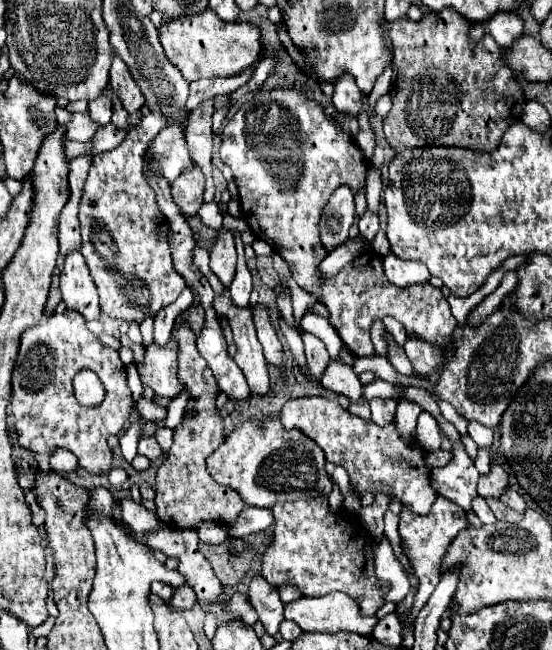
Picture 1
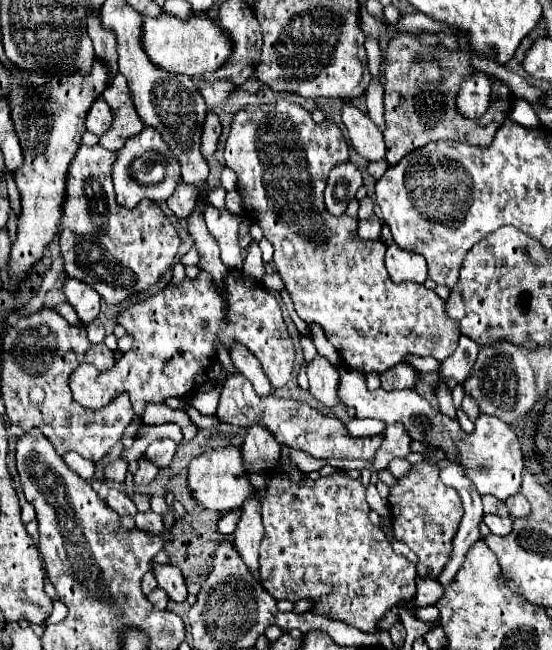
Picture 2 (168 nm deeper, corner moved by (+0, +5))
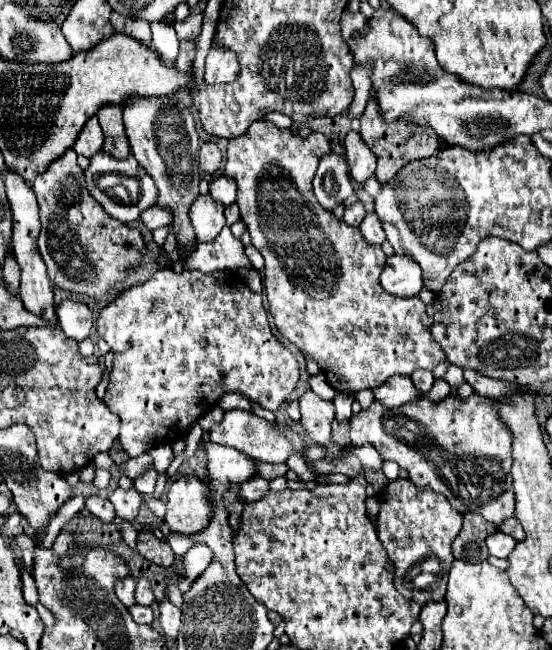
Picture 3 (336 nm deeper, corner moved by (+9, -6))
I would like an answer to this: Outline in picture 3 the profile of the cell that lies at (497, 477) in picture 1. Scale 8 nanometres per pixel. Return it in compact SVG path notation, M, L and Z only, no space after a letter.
M471 394L467 400L459 400L457 396L449 396L441 404L429 404L429 400L421 400L419 406L413 404L413 410L397 410L397 416L375 400L369 408L349 418L349 428L351 442L355 446L373 442L373 446L381 452L385 460L393 460L401 468L407 468L409 478L417 486L429 486L437 494L443 494L461 514L477 512L495 526L499 526L503 518L513 516L515 498L511 478L511 436L509 430L499 424L497 410L489 398Z

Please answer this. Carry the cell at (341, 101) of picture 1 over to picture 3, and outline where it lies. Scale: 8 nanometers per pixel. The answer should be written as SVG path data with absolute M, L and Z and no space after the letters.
M349 132L345 136L345 150L347 150L347 162L351 170L351 178L359 184L363 184L367 178L375 174L377 156L373 150L365 144L365 140L357 132Z

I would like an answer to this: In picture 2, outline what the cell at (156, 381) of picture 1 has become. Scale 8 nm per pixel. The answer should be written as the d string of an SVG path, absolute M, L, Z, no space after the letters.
M230 269L224 277L224 289L226 289L226 297L222 297L222 293L214 285L210 273L200 271L196 279L184 277L182 283L166 285L158 295L150 295L144 301L134 303L134 305L126 307L124 311L120 311L116 315L116 323L122 325L126 329L126 333L134 337L130 351L124 353L122 359L110 371L100 372L94 365L80 365L70 375L70 389L72 389L74 401L78 401L80 405L84 405L88 409L102 409L104 401L118 397L118 393L128 393L134 413L138 417L142 417L148 403L164 403L168 397L182 399L186 395L192 395L196 389L196 375L208 371L210 363L218 355L218 347L222 345L230 353L234 343L244 345L250 353L254 353L254 357L258 357L258 361L274 389L284 387L292 377L296 349L288 335L278 301L274 299L274 295L268 293L268 289L260 281L250 279L242 271L234 273Z

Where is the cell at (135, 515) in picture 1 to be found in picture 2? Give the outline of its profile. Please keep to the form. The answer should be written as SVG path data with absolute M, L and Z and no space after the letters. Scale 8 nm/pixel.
M110 489L110 491L108 491L106 505L108 505L110 509L114 509L118 515L136 515L136 513L138 513L138 509L136 509L136 505L132 503L132 499L130 499L124 491L118 491L118 489Z

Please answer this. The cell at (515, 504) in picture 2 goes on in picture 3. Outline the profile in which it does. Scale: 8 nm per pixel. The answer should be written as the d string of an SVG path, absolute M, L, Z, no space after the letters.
M513 516L507 518L507 520L503 520L503 524L501 524L501 532L513 536L515 540L523 540L523 538L525 538L525 532L523 532L521 522L519 522L517 518L513 518Z

